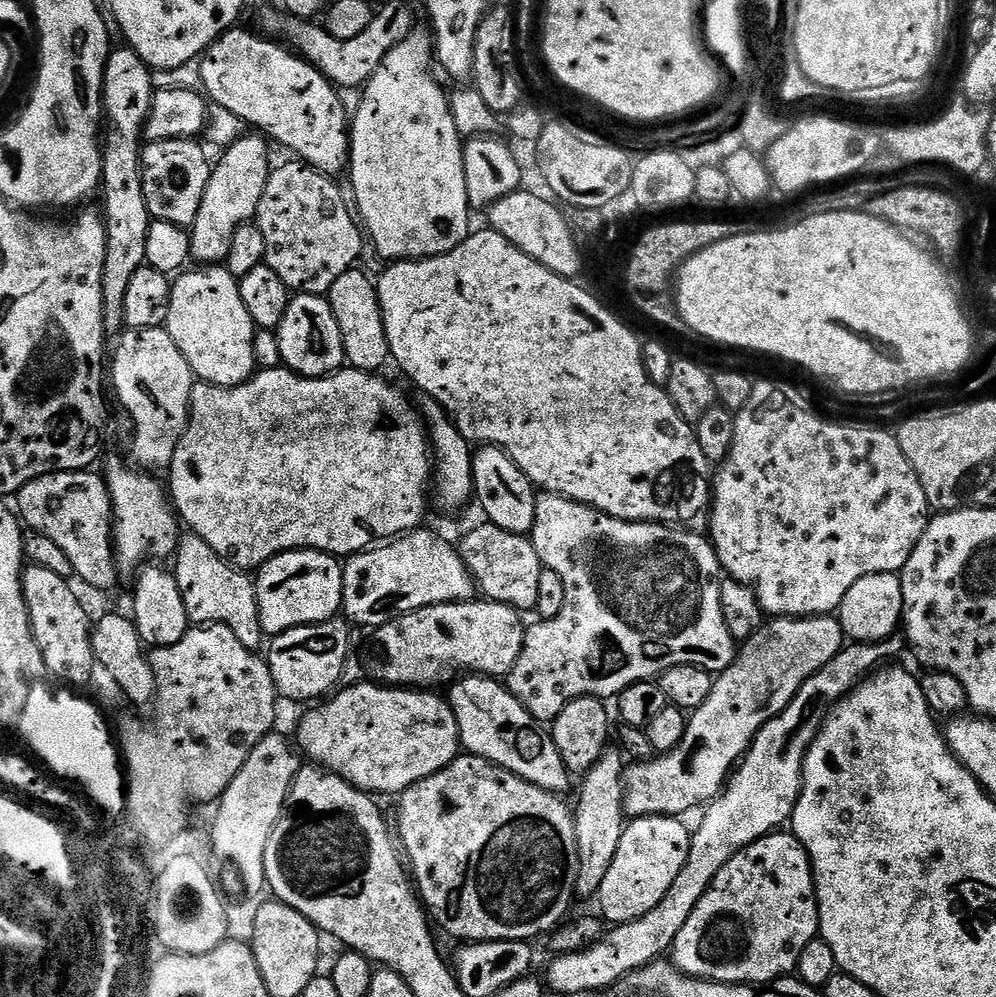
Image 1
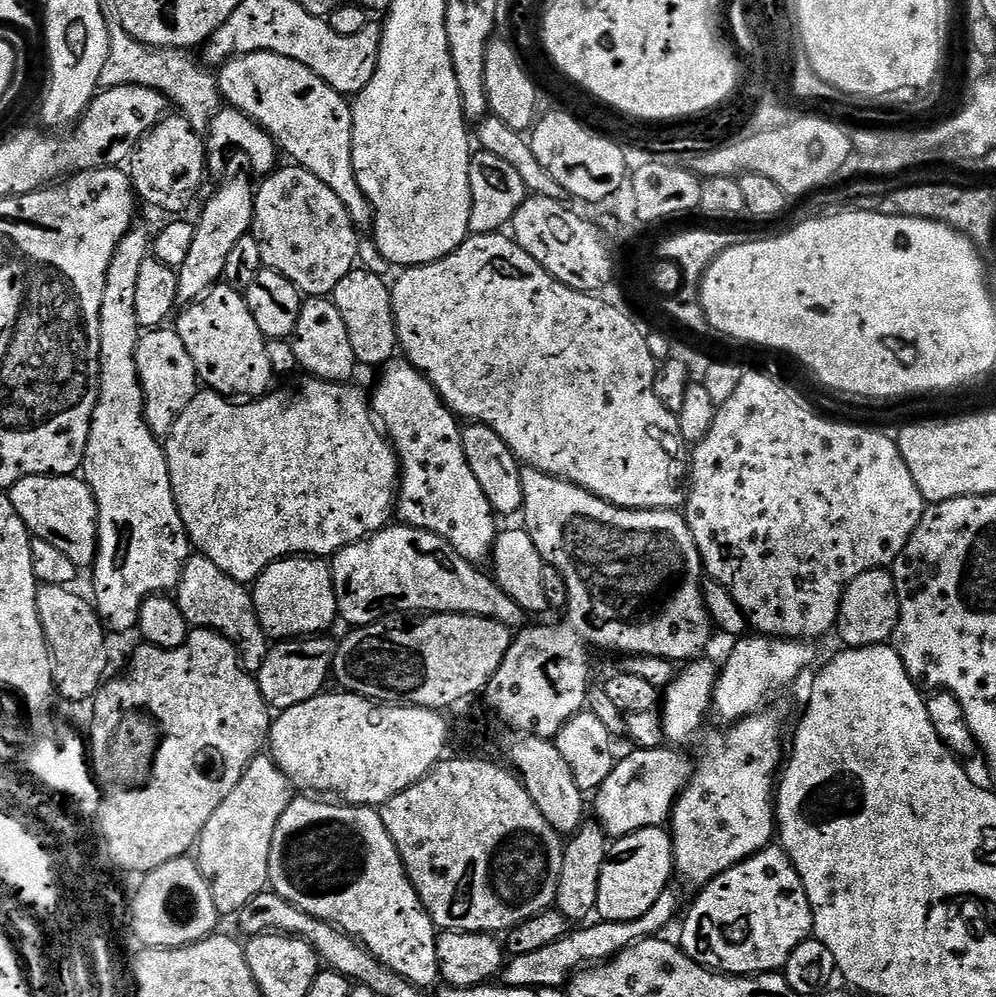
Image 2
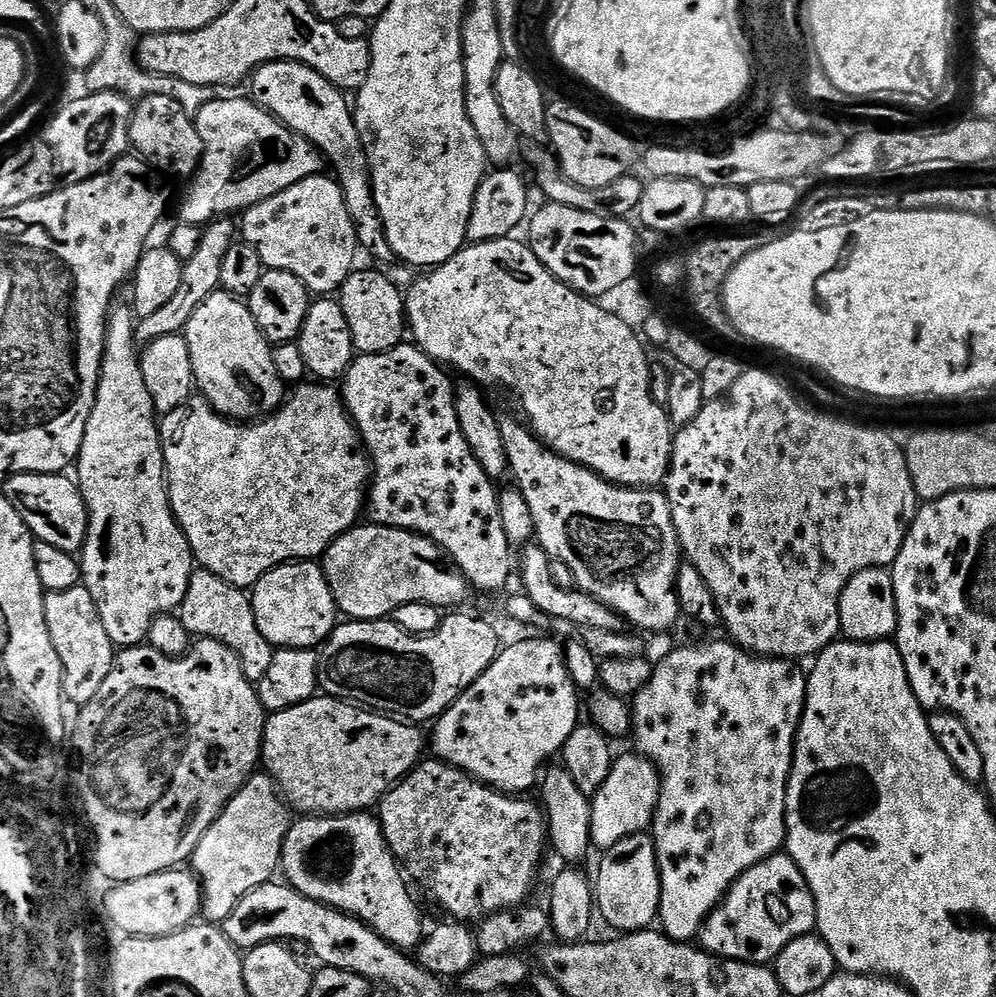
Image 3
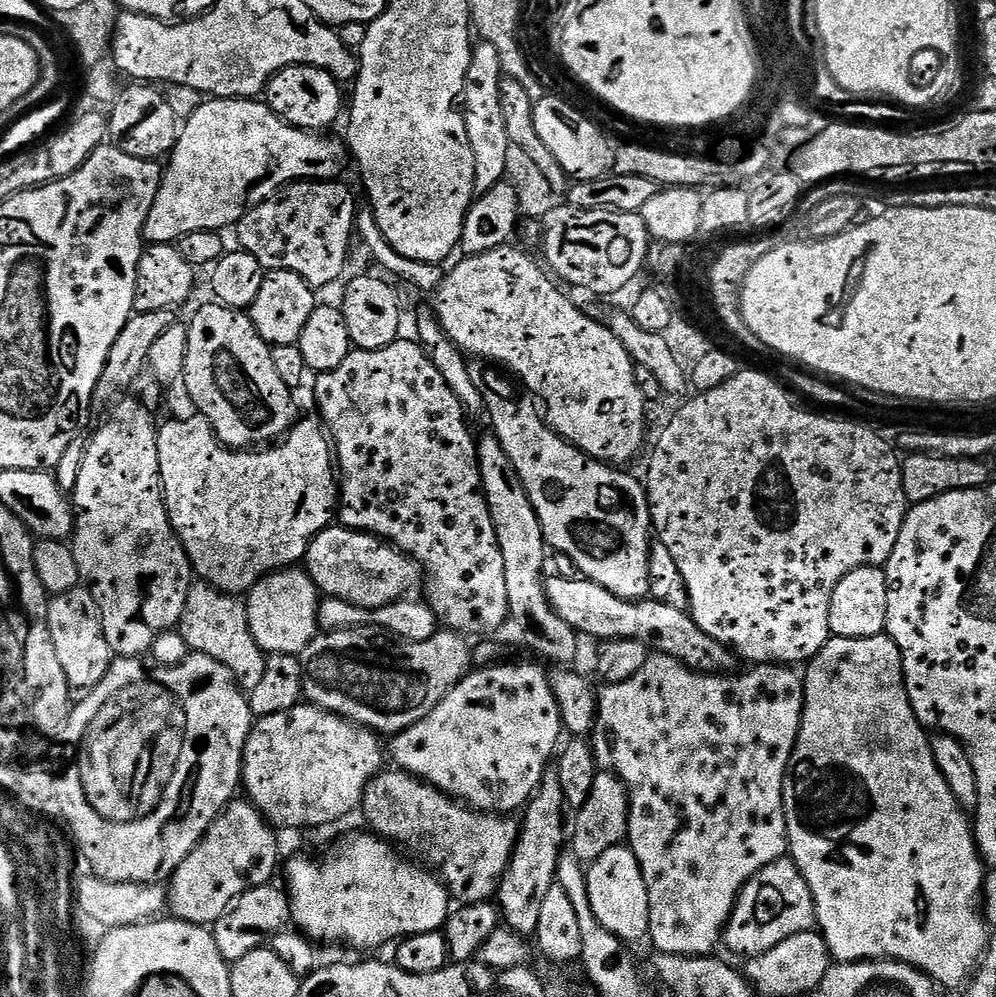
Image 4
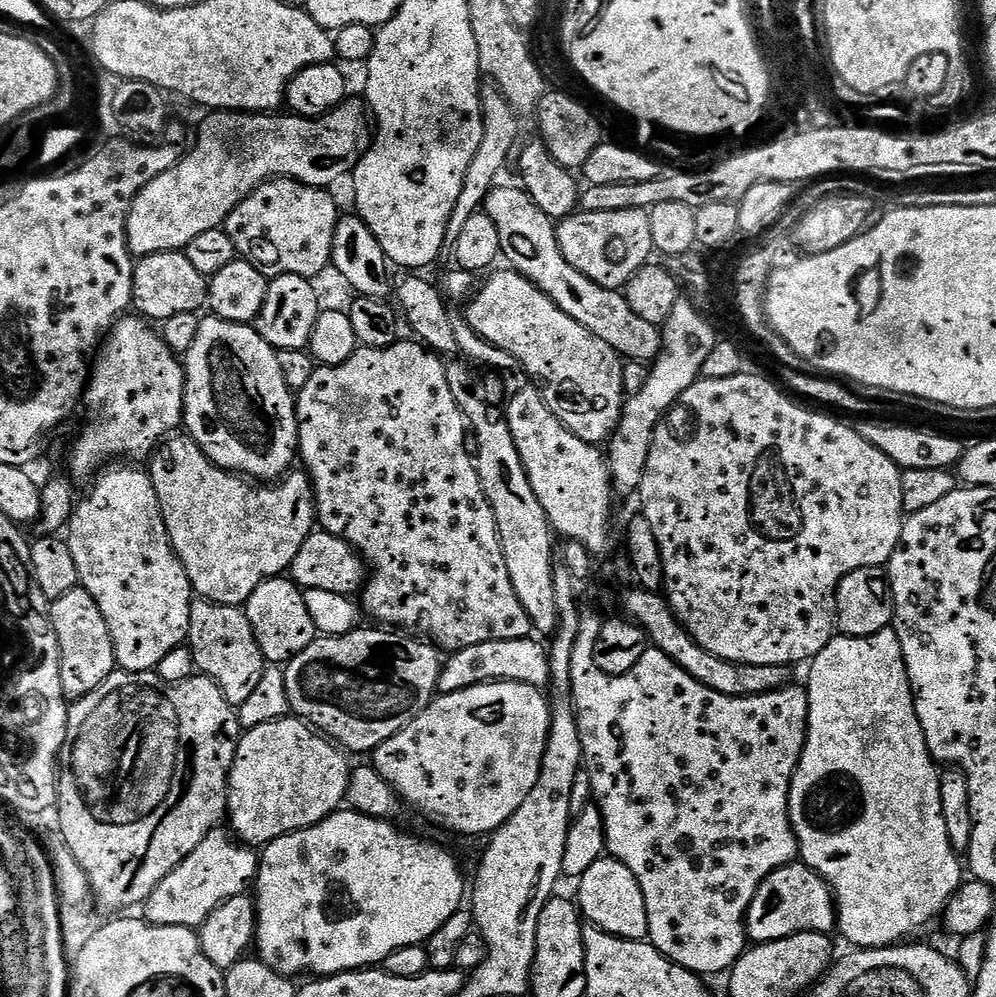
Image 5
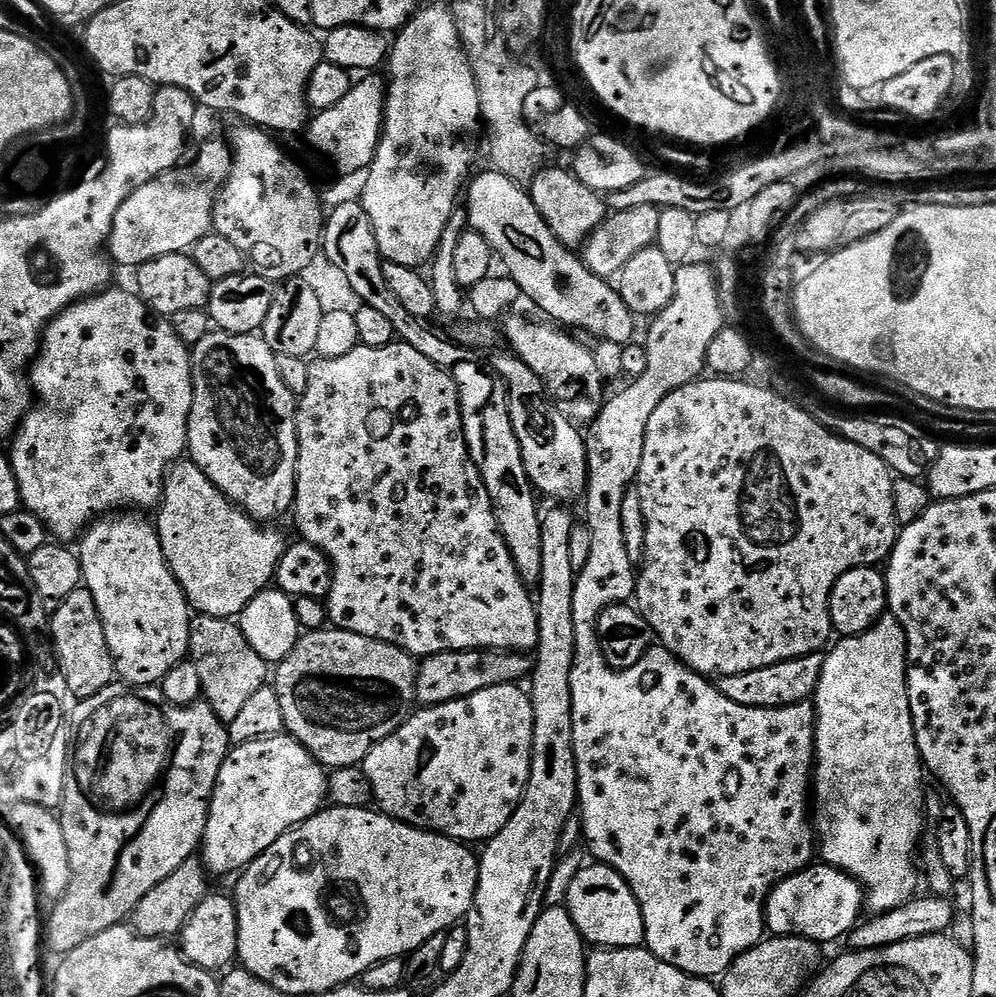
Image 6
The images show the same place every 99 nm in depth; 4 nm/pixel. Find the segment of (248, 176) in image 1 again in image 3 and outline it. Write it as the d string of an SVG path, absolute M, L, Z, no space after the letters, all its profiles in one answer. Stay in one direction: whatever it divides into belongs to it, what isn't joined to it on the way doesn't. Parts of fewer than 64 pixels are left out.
M228 218L214 220L201 231L198 250L194 250L194 258L183 261L182 286L178 286L174 298L170 298L170 302L166 302L162 310L150 314L150 318L139 318L136 325L137 345L147 346L158 338L183 333L194 310L198 310L198 306L202 306L202 302L206 302L206 298L210 298L210 294L214 294L220 288L222 258L226 258L226 250L230 250L230 246L234 243L235 236L232 235L237 235L238 232L237 225L231 224L232 222Z

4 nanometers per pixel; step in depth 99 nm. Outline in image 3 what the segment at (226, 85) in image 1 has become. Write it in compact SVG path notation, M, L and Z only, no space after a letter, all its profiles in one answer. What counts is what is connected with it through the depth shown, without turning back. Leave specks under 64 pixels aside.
M275 60L263 64L252 73L246 88L252 91L249 92L250 98L257 106L265 108L275 120L279 120L301 139L307 140L327 163L328 160L332 163L331 171L346 198L350 222L354 222L357 245L363 251L365 248L378 263L395 265L396 255L388 245L382 218L374 202L372 181L366 167L360 135L356 133L356 122L349 97L347 100L344 97L347 95L341 89L322 78L322 74L318 74L310 66L293 60Z

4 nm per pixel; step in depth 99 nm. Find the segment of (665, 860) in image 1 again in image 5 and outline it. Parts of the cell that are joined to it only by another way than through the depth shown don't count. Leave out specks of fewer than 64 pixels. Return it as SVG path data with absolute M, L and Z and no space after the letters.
M601 858L586 870L584 876L579 877L578 884L580 884L578 907L587 923L594 924L604 932L620 936L624 940L644 940L647 937L646 898L642 894L642 886L638 886L638 878L630 874L626 865L611 858Z

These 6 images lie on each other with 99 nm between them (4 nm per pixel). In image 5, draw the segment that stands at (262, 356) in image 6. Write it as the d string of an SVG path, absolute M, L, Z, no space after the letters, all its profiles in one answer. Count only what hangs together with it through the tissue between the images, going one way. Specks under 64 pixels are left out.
M208 314L201 319L194 346L182 360L182 424L187 435L198 442L210 462L256 482L279 481L298 460L296 396L282 378L276 353L252 324L226 322Z

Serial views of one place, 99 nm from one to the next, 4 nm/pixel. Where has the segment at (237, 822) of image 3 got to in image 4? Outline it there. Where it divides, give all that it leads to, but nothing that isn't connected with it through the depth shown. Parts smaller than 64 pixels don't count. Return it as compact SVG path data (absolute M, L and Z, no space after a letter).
M241 798L233 799L232 803L220 813L220 817L208 827L208 833L201 838L196 851L191 852L190 855L188 855L187 858L177 866L176 871L172 873L170 877L170 912L175 919L185 920L191 924L203 924L205 926L215 925L216 920L218 918L222 918L225 912L235 905L237 898L243 892L247 892L249 888L256 888L260 884L269 883L269 881L273 879L272 875L276 872L276 863L280 860L280 844L276 841L276 835L278 835L277 829L273 827L273 825L269 824L268 819L266 819L263 814L257 810L256 805L252 803L251 799L240 799Z

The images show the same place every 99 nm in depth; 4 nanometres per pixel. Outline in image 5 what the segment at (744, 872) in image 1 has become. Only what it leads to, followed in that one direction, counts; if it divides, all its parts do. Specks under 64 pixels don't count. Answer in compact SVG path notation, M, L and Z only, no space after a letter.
M790 863L774 870L774 874L762 882L758 894L754 894L754 902L750 902L746 927L749 941L756 944L767 944L769 940L781 940L799 932L831 933L837 927L832 890L804 863Z

